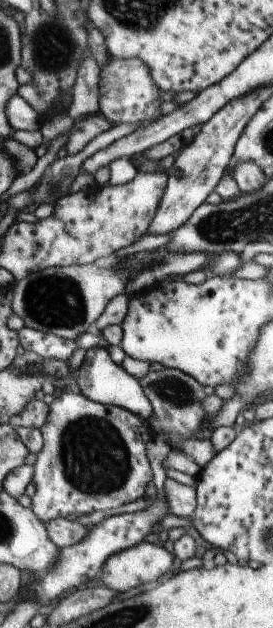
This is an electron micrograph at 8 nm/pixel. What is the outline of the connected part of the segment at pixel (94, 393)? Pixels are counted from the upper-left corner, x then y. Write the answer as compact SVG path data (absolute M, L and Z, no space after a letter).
M93 347L86 350L82 364L78 368L75 382L79 386L79 393L88 400L93 400L98 404L123 408L141 419L150 416L150 402L144 396L137 379L127 374L126 370L122 370L120 364L114 364L104 347Z

